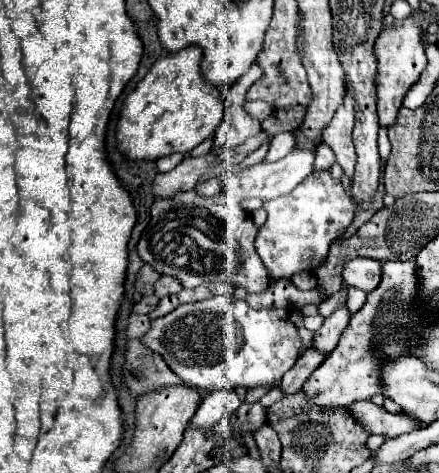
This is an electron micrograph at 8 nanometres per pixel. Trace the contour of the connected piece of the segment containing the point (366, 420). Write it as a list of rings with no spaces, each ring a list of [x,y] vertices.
[[[357,400],[345,406],[353,420],[361,422],[369,434],[381,434],[383,438],[397,438],[405,432],[413,432],[419,424],[407,414],[391,414],[383,406],[373,404],[371,400]]]

